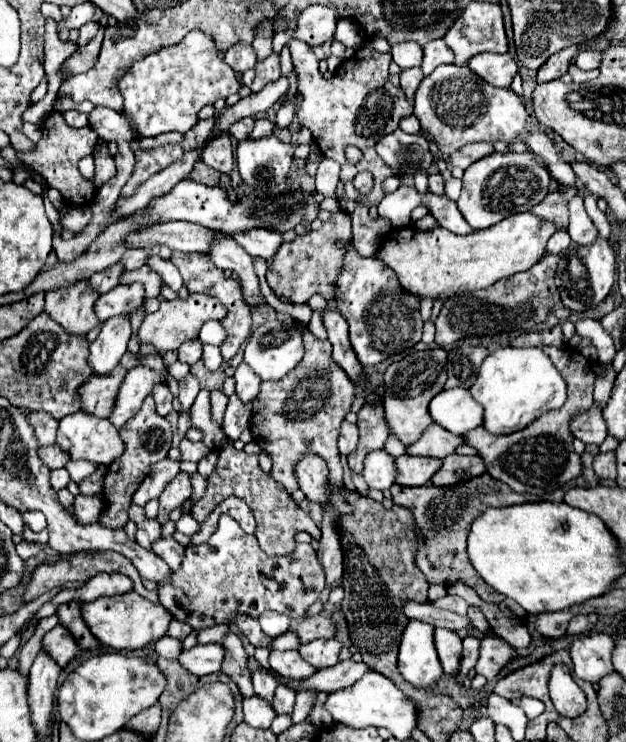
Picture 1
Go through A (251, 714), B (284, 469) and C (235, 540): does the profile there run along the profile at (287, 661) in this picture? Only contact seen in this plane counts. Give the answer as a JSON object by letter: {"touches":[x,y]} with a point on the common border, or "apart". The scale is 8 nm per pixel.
{"A":"apart","B":"apart","C":"apart"}

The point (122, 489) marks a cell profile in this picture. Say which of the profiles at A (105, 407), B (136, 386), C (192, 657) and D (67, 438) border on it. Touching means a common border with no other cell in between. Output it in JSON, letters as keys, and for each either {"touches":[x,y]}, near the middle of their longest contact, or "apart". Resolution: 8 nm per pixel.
{"A":"apart","B":{"touches":[136,412]},"C":"apart","D":{"touches":[123,448]}}

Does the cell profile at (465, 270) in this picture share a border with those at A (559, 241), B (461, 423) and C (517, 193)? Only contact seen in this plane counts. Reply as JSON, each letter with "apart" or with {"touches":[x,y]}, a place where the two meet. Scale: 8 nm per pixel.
{"A":{"touches":[547,241]},"B":"apart","C":{"touches":[503,219]}}

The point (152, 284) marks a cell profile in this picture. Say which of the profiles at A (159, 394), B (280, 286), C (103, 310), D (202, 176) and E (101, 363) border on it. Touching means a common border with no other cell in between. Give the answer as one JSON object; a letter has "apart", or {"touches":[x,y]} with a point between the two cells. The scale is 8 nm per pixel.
{"A":"apart","B":"apart","C":{"touches":[133,283]},"D":"apart","E":"apart"}

